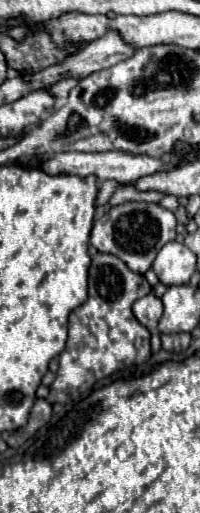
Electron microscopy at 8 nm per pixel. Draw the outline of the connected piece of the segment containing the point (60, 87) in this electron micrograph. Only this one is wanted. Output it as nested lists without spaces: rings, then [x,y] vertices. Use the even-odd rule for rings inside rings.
[[[67,78],[57,82],[49,89],[57,99],[60,99],[60,108],[66,104],[70,90],[74,88],[78,82],[79,80],[75,78]]]

